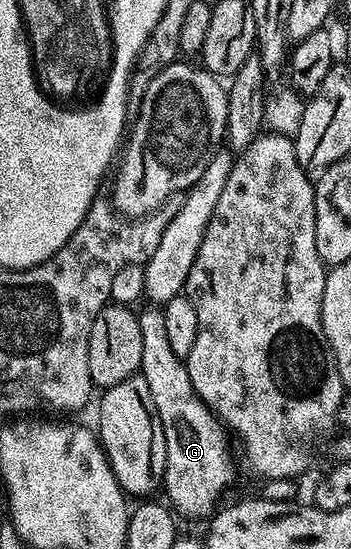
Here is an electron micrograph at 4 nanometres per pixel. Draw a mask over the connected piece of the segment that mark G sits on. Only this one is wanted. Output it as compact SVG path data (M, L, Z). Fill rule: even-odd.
M147 307L147 310L142 310L139 313L139 322L139 373L145 383L149 383L149 391L153 391L153 403L157 403L157 415L161 415L161 427L165 431L167 466L161 486L162 492L167 492L166 500L176 514L206 518L216 512L220 504L219 496L235 481L235 461L227 450L228 430L211 412L210 407L196 395L184 358L173 355L162 308Z

